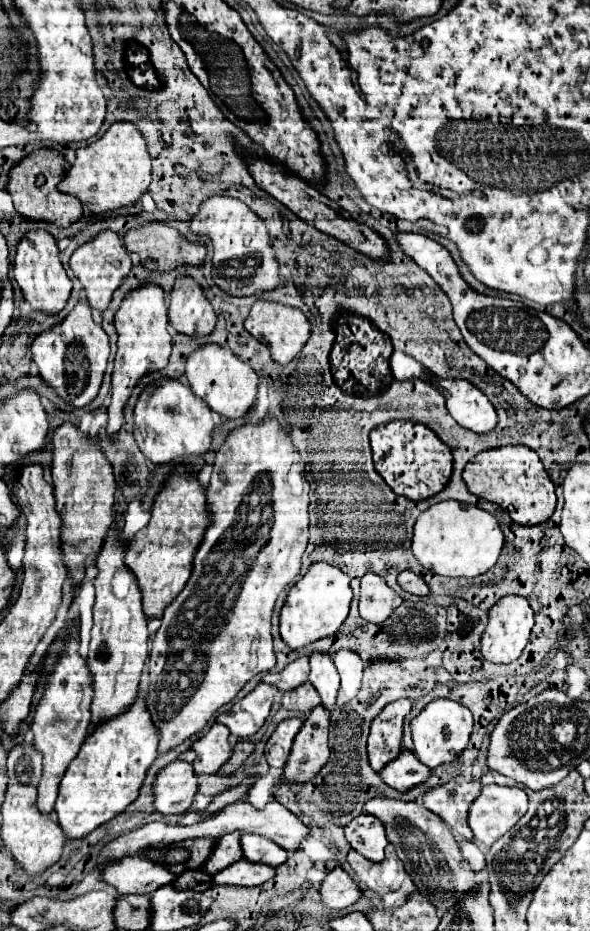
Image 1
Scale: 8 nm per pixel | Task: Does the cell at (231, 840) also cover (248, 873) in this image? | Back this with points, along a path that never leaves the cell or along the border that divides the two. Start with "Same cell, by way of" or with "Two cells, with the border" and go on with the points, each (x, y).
Two cells, with the border (212, 875), (215, 875), (217, 872), (223, 870), (223, 868), (228, 868), (231, 864), (234, 864), (235, 862), (238, 862), (242, 859)

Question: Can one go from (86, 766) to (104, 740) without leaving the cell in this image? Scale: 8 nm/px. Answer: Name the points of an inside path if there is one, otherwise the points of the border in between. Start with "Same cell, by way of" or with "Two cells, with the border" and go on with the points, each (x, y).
Same cell, by way of (92, 754)

